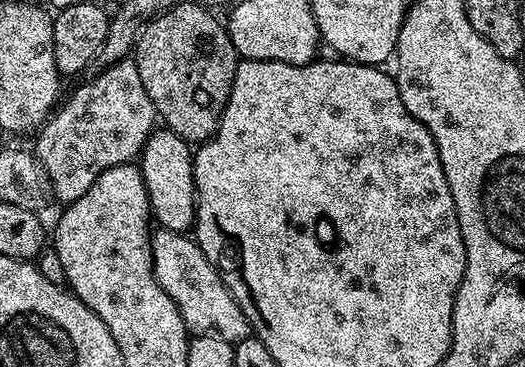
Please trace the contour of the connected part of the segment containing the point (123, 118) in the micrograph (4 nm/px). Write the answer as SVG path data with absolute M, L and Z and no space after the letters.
M123 58L93 75L39 128L39 140L33 146L33 154L51 182L52 196L63 205L77 201L105 169L132 162L157 123L155 106L141 85L134 58Z

